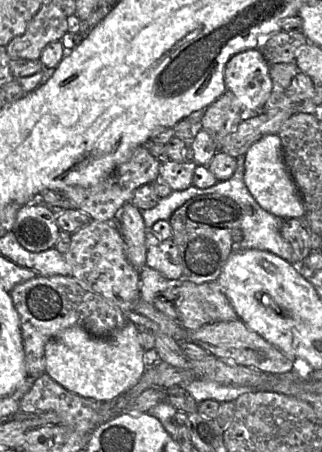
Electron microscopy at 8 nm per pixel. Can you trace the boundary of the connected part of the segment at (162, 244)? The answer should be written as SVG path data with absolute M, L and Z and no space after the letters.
M149 229L146 233L147 257L145 266L150 267L169 280L180 280L183 267L176 244L159 239Z

